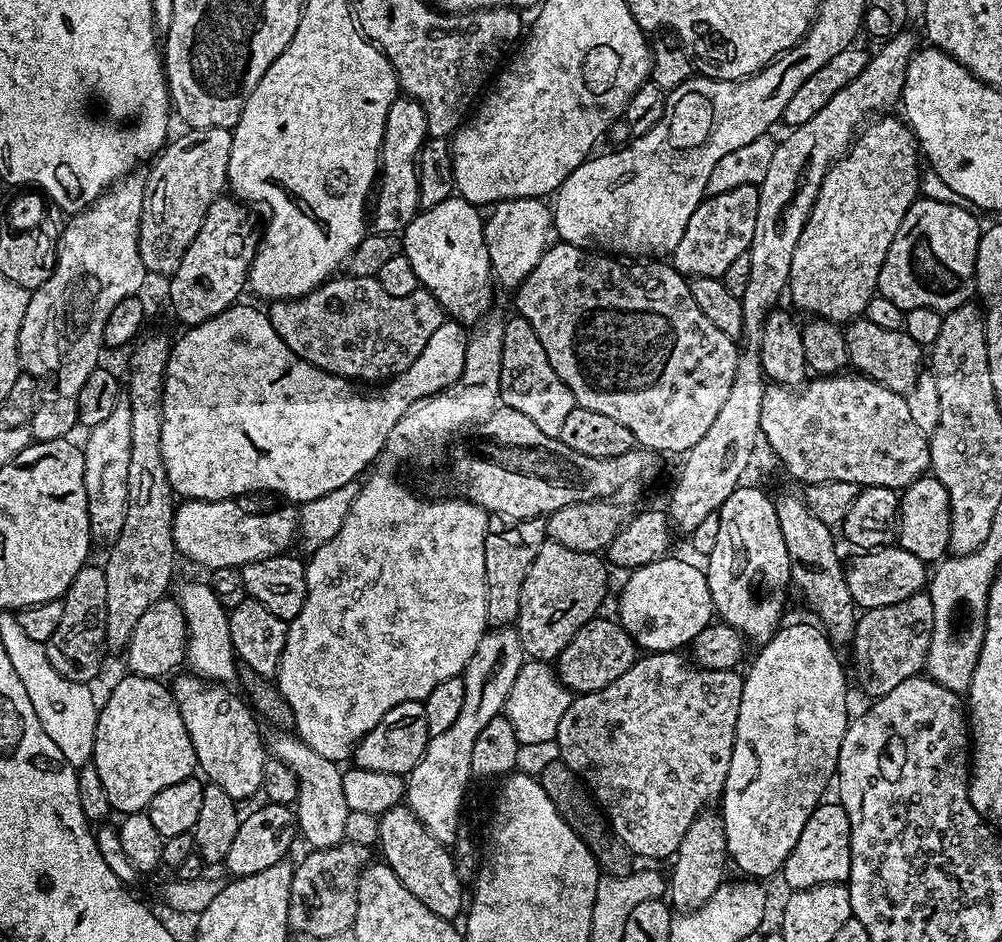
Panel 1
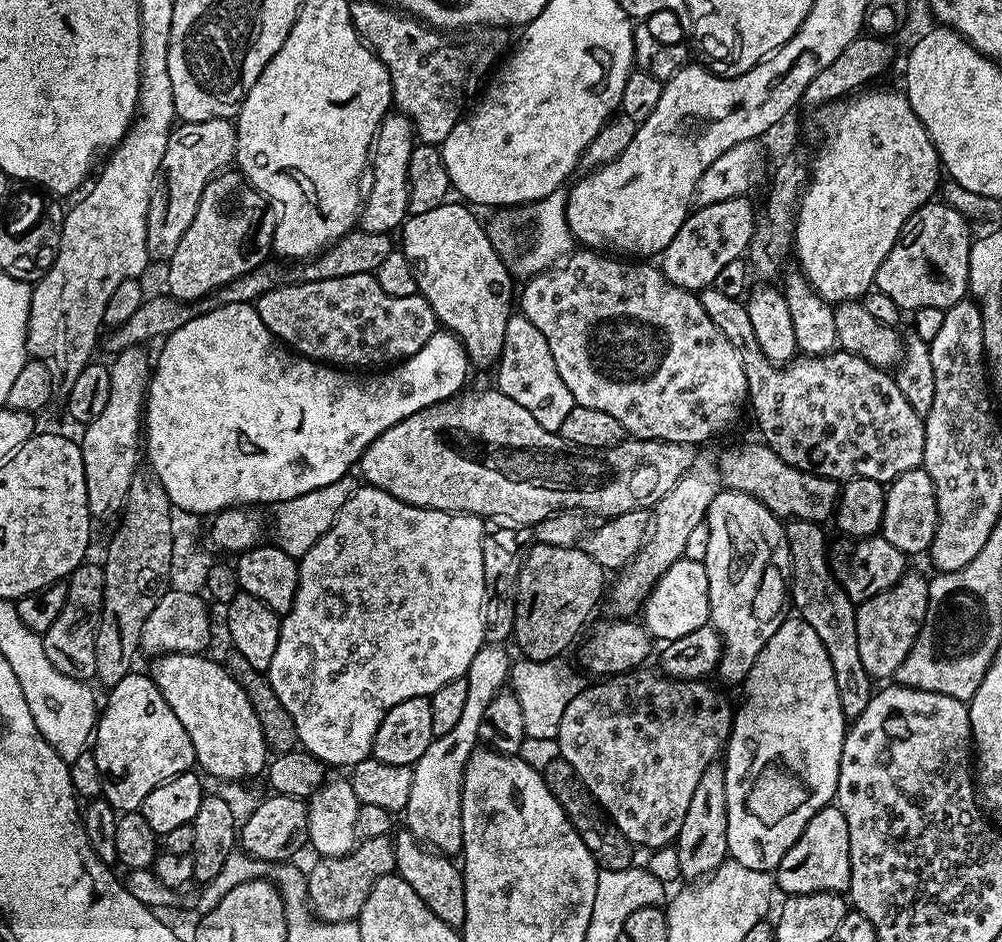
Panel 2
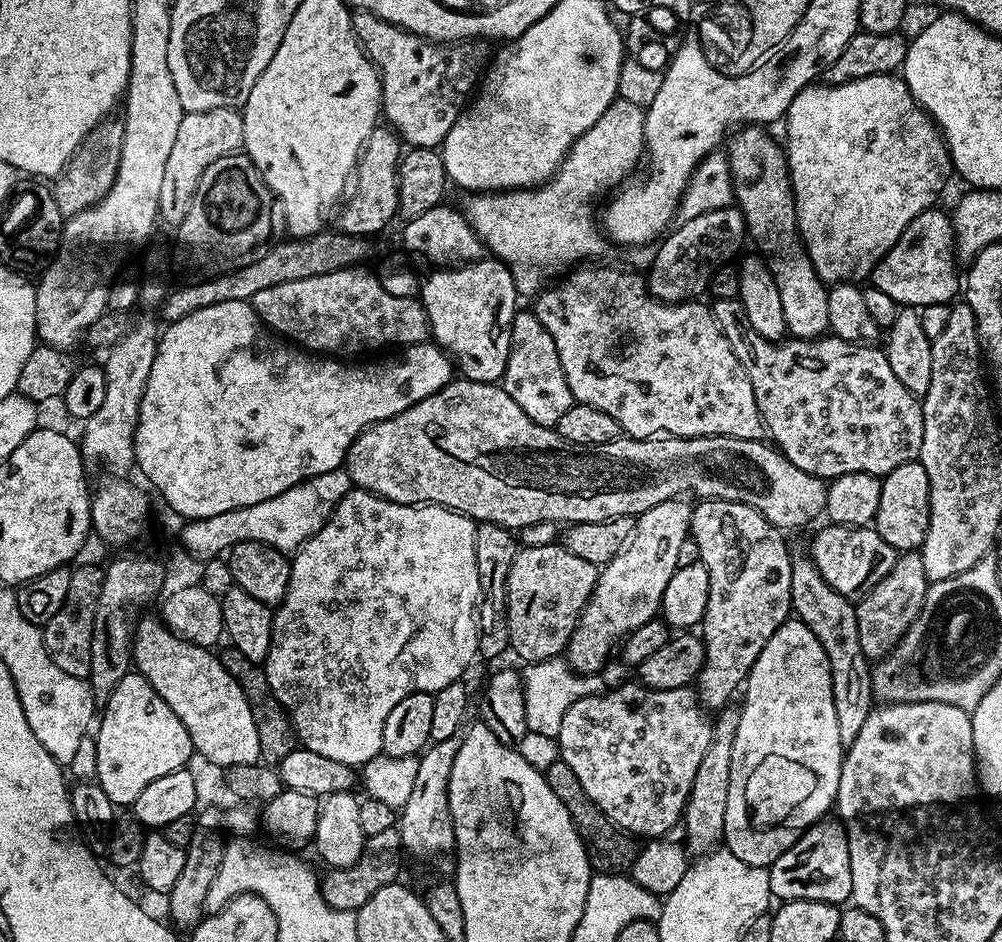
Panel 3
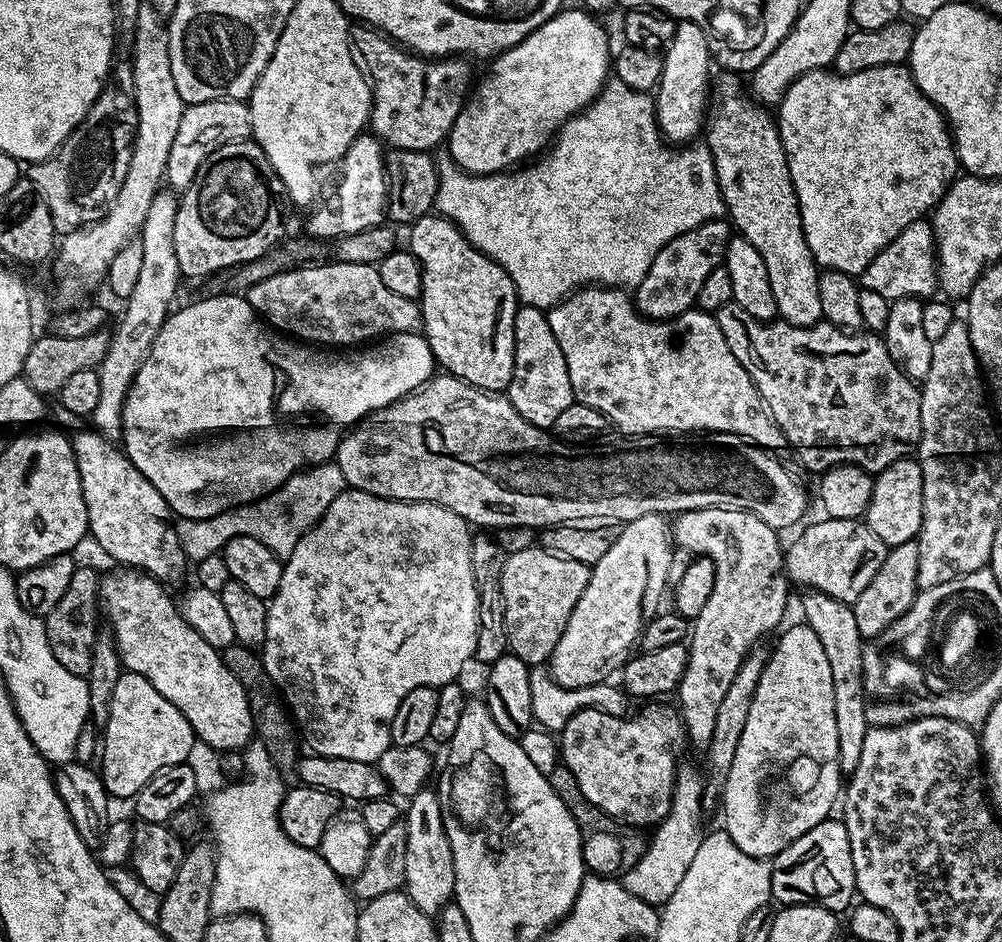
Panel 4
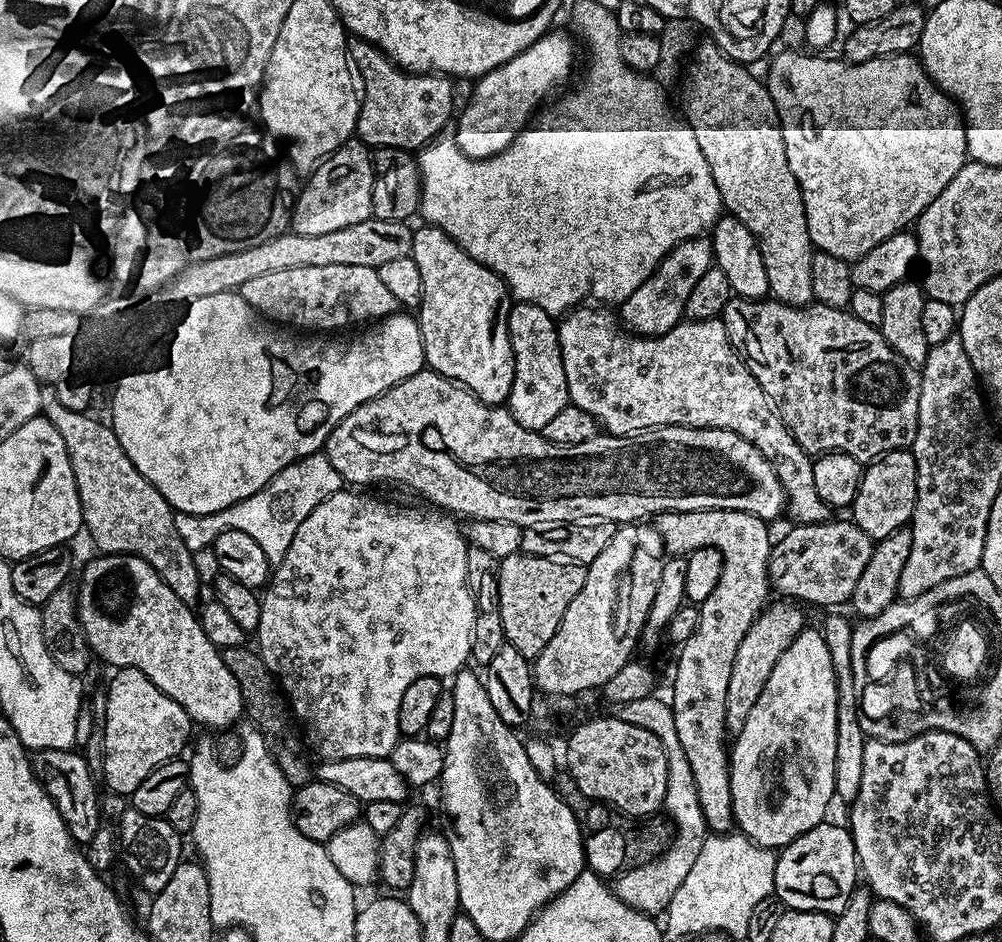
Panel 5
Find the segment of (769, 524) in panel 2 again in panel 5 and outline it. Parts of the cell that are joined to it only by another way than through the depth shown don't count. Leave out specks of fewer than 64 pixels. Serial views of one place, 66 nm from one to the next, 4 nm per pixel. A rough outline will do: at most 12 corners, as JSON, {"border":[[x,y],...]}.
{"border":[[660,513],[669,555],[718,548],[706,618],[679,645],[674,727],[705,822],[731,833],[726,686],[770,603],[757,516]]}

